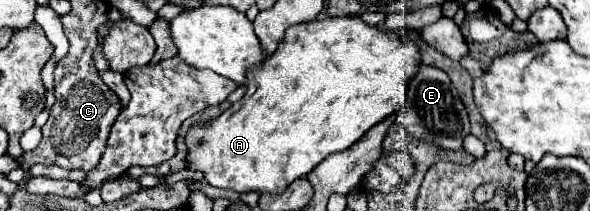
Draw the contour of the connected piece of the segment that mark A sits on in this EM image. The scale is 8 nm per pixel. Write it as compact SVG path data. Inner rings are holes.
M328 17L322 21L310 21L310 23L302 23L302 25L294 25L286 31L284 41L278 45L276 53L268 55L268 59L264 59L262 63L250 67L246 71L246 93L240 101L232 103L230 109L226 109L220 117L206 121L206 123L194 123L186 137L184 137L184 145L186 145L186 165L190 171L200 171L204 173L204 183L220 187L220 189L234 189L238 193L248 193L248 191L258 191L258 193L282 193L290 183L294 183L296 179L306 177L322 159L326 159L332 153L340 153L346 151L350 145L354 145L370 127L374 127L376 123L380 123L384 117L388 117L398 105L404 103L404 91L406 91L406 81L408 77L414 75L416 67L420 63L420 53L418 47L414 45L414 39L400 39L398 33L394 31L386 31L386 29L378 29L378 27L368 27L364 25L364 21L360 17Z

